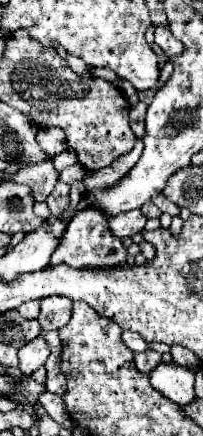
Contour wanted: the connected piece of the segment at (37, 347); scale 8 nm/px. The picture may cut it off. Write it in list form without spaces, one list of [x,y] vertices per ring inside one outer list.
[[[38,336],[36,340],[32,340],[30,344],[26,344],[24,348],[18,350],[18,360],[20,360],[20,370],[30,376],[34,370],[38,370],[40,366],[46,364],[46,358],[50,356],[50,348],[46,346],[44,338]]]

